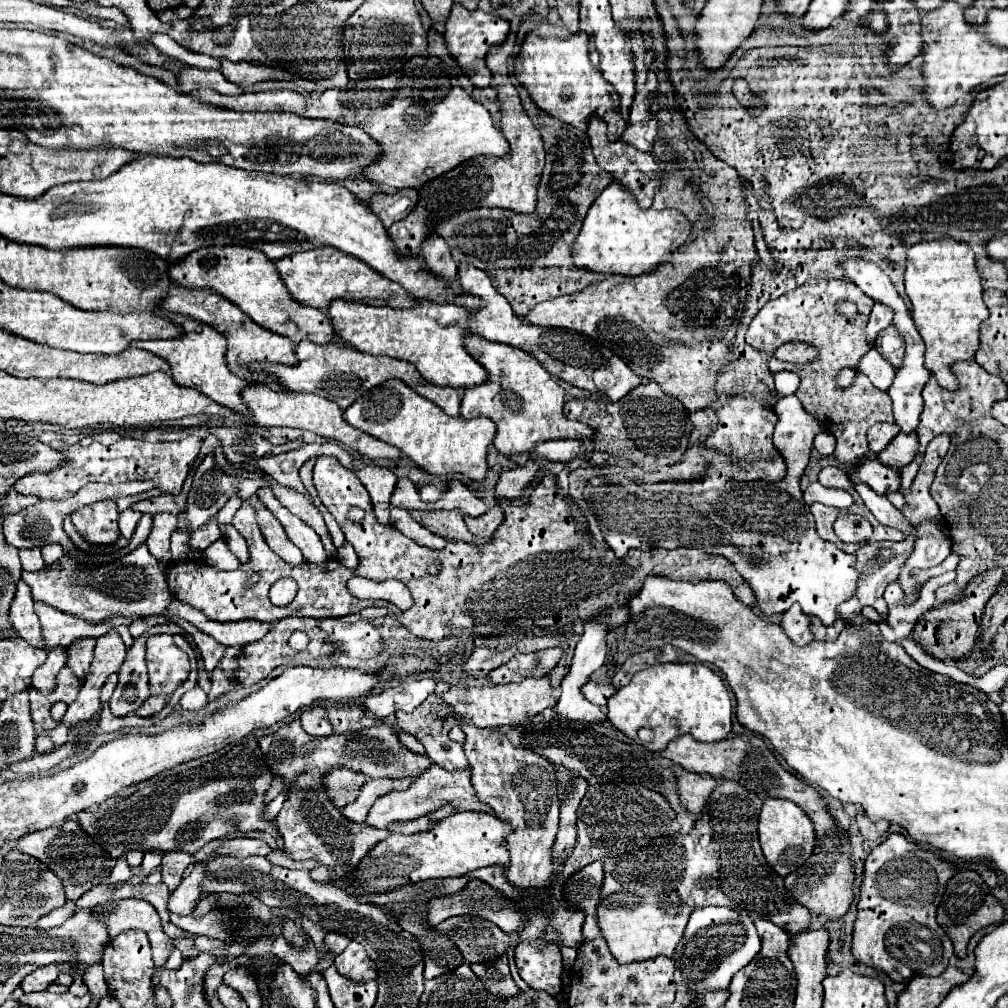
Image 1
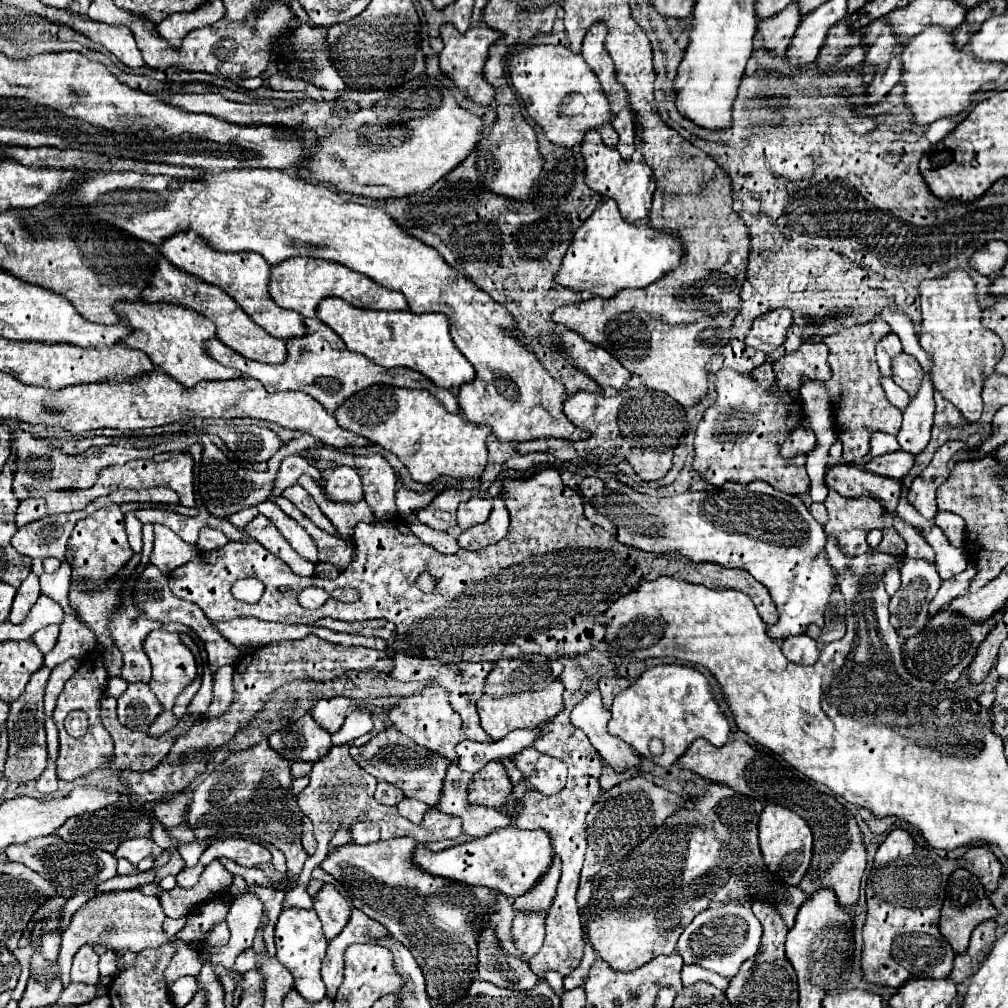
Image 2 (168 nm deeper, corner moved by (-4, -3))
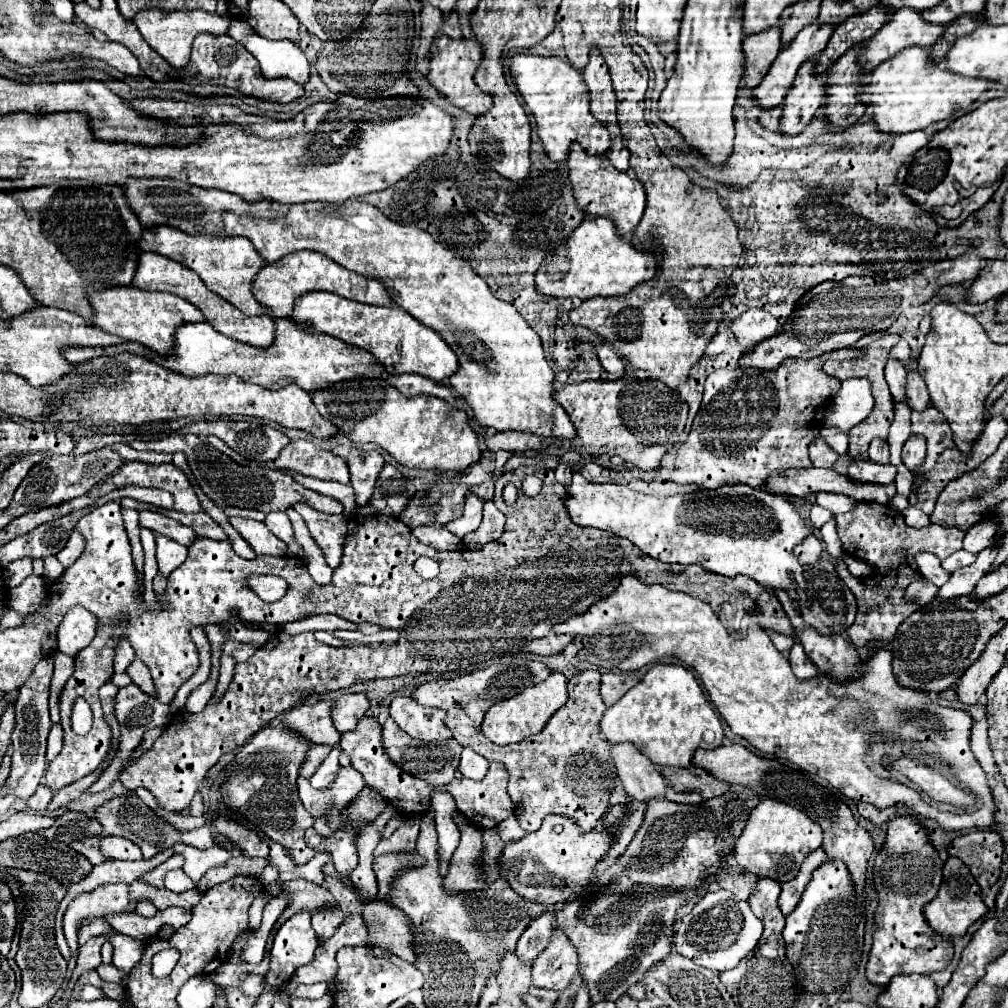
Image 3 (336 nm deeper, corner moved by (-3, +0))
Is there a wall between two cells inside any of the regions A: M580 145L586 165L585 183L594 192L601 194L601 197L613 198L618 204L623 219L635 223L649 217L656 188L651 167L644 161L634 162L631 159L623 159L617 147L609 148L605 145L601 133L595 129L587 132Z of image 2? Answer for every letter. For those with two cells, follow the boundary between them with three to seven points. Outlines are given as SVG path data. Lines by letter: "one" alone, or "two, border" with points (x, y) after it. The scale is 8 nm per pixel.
A: one

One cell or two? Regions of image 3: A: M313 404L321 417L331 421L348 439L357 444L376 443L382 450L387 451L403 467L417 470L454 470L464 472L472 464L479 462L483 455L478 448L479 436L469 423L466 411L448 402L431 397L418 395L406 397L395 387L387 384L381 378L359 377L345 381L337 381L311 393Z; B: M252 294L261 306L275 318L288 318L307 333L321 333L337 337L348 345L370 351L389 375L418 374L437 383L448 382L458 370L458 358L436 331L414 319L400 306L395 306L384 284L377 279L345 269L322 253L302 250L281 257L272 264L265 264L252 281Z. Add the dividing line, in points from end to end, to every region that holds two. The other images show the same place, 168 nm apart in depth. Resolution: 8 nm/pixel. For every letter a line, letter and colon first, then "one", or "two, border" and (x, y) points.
A: one
B: two, border (393, 305), (366, 304), (328, 290), (312, 290), (294, 300), (293, 308), (287, 317)

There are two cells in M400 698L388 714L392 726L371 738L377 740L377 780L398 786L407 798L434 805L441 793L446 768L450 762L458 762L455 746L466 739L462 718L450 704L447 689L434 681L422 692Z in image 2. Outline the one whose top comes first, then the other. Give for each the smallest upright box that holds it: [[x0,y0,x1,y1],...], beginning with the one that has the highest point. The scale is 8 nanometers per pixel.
[[388,681,466,762],[371,726,450,805]]

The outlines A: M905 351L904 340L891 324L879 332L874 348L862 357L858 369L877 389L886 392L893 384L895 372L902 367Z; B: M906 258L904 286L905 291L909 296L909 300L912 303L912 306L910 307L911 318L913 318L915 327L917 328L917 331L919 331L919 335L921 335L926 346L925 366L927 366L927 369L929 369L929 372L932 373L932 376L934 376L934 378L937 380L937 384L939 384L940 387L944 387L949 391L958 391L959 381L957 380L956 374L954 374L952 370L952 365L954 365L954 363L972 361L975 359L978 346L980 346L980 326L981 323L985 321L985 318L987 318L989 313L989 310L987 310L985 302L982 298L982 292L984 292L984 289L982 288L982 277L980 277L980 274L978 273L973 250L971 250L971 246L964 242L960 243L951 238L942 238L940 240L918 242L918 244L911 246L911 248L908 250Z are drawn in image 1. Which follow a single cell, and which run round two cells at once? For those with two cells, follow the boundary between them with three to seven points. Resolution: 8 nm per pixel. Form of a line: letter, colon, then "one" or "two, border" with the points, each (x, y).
A: two, border (873, 348), (885, 359), (895, 371)
B: one

